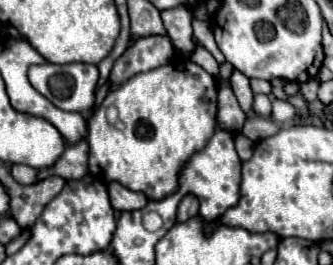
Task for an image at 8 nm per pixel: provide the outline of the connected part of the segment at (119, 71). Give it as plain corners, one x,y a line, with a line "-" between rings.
143,37
133,47
129,47
113,65
109,75
111,89
127,81
129,77
155,69
157,65
169,63
173,57
173,43
169,37

